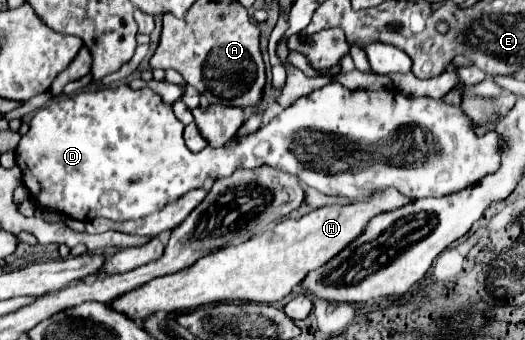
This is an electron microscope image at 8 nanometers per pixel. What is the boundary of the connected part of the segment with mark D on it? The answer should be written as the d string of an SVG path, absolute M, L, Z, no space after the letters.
M122 84L116 88L84 90L64 100L52 100L34 114L30 130L16 146L16 166L22 172L22 184L28 188L28 194L38 208L80 222L94 218L138 220L176 202L186 192L204 186L206 180L214 182L222 176L230 176L238 168L254 170L272 166L334 198L362 200L368 198L370 192L392 186L400 188L404 196L418 200L424 196L460 192L500 166L494 130L488 132L488 136L476 138L472 136L472 120L464 116L458 106L424 96L402 96L392 88L348 90L340 84L324 86L298 98L256 132L236 136L234 142L220 148L208 146L198 154L186 148L182 132L184 124L174 116L172 106L150 88L132 90L128 84Z

